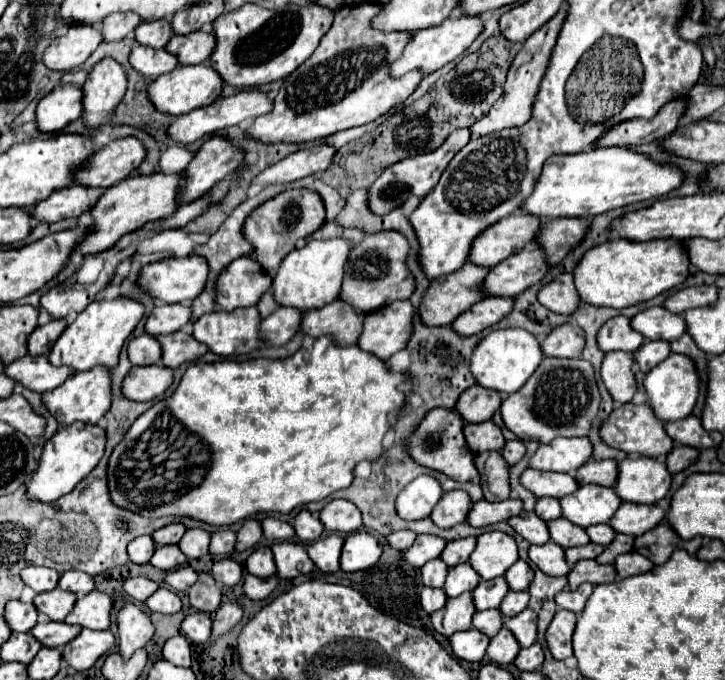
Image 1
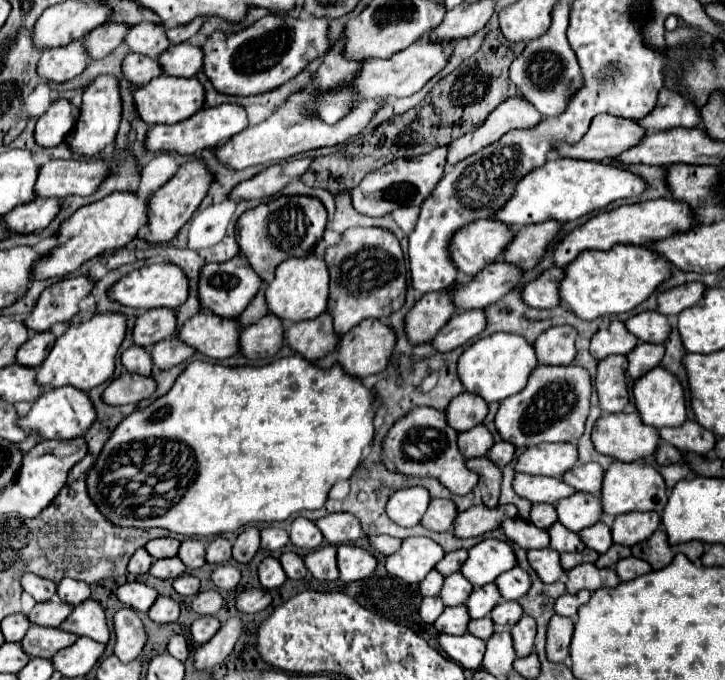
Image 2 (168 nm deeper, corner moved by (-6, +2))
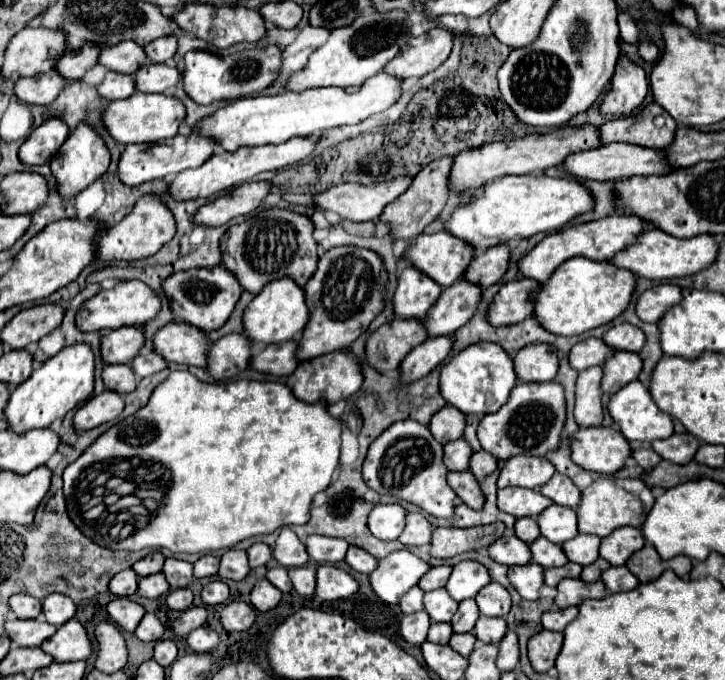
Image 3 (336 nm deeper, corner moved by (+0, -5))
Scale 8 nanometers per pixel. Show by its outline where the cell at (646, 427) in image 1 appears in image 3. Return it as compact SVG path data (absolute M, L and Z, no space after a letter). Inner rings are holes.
M580 427L572 439L572 461L588 471L614 475L630 455L630 443L614 427Z

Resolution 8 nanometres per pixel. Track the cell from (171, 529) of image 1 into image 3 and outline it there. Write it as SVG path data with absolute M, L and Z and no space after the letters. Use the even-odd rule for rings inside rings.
M152 551L152 553L148 553L146 557L142 557L140 561L136 561L136 563L132 565L132 569L136 571L136 575L146 577L146 575L152 575L152 573L162 571L164 561L166 561L166 557L164 557L160 551Z

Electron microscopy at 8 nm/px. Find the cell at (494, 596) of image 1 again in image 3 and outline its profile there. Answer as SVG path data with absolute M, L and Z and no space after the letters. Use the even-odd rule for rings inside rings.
M466 599L460 603L454 619L452 619L452 627L454 633L468 633L472 631L472 627L476 625L476 619L480 617L478 607L476 607L476 599Z

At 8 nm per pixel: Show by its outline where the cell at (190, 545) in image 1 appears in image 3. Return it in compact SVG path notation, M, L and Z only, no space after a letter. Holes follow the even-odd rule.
M166 559L162 573L166 575L170 587L172 589L178 589L178 587L186 587L186 585L192 583L192 579L194 579L192 569L194 569L194 565L188 563L188 561L182 561L182 559Z

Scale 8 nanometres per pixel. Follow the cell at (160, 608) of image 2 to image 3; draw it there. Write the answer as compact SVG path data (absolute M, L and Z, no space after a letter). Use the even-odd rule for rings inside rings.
M146 613L144 619L140 621L140 625L136 627L134 635L140 639L140 641L158 641L162 635L164 635L164 625L160 623L160 619L154 615L154 613Z

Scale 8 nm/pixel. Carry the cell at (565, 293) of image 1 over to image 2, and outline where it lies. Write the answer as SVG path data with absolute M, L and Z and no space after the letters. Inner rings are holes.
M548 268L536 280L528 282L522 290L522 300L530 308L556 308L558 302L558 284L564 276L560 268Z

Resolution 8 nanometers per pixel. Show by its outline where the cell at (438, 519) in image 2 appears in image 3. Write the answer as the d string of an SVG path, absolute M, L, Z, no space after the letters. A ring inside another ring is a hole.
M408 513L406 515L406 529L398 537L400 543L406 547L420 547L430 543L432 539L432 525L422 513Z

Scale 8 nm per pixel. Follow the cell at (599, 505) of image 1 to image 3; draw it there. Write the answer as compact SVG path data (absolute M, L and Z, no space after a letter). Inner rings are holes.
M552 505L552 507L544 509L538 515L538 525L540 525L542 535L558 545L562 545L564 541L574 539L578 535L576 509L570 509L570 507Z

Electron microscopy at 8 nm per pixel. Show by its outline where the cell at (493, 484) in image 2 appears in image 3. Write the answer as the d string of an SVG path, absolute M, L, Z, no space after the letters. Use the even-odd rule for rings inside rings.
M450 471L448 473L448 485L456 491L456 495L472 509L480 511L484 507L484 493L480 491L480 485L476 477L470 471Z

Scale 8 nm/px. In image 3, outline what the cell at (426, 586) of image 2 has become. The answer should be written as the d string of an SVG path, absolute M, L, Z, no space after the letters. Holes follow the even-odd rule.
M412 587L412 591L408 591L404 595L404 599L400 599L400 609L402 613L416 613L420 609L424 609L424 591L420 591L420 587Z

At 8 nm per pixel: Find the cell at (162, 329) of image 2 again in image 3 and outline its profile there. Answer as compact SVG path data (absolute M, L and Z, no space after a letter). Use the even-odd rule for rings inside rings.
M120 327L102 337L102 359L106 363L130 363L144 347L142 327Z

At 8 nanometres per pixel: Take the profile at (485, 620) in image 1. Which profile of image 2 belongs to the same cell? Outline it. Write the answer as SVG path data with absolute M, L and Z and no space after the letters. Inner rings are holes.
M486 616L486 618L482 618L482 620L470 620L470 622L468 622L468 632L470 632L472 636L478 636L480 640L488 640L490 634L494 632L494 624L492 624L490 616Z

